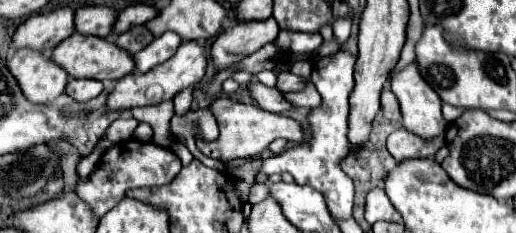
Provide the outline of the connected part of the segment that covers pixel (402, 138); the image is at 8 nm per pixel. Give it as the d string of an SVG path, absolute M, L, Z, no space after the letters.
M404 127L396 129L388 137L388 151L396 161L410 159L410 157L434 157L434 153L444 145L444 137L436 137L432 141L424 141L414 133L406 131Z

